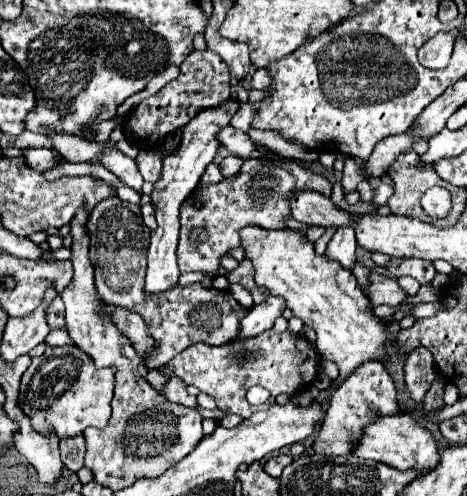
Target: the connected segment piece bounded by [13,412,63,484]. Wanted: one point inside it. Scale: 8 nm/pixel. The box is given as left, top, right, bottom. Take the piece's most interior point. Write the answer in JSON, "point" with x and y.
{"point":[43,453]}

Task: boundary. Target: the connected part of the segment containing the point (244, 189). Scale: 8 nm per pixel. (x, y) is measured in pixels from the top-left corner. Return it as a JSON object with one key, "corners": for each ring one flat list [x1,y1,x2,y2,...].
{"corners":[[261,156,261,158,245,158,241,170,231,176,223,178,217,184,201,184,183,204,181,204,181,236,179,236,179,248,177,248,177,260,181,272,215,272,221,264,221,258,231,252,231,248,241,248,241,236,239,230,245,226,259,226,263,230,285,230,285,220,291,218,291,198,303,190,313,190,323,196,331,196,331,182,315,174,313,170,305,168,301,162,295,160,283,160,273,156]]}

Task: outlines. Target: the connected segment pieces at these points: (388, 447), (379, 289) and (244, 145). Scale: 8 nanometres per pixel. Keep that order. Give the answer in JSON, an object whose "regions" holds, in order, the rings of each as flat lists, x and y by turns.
{"regions":[[[409,414,383,416,383,420,371,424,371,428,367,428,367,436,363,436,363,444,359,444,359,448,355,450,355,456,371,458,401,472,415,470,417,476,435,470,439,464,439,448,435,446,433,434]],[[375,272,371,274,371,286,365,294,371,300,371,306,379,306,379,304,399,306,409,298,409,294,399,286,397,280]],[[227,126,227,128,223,128,223,130,219,132,219,142,221,142,227,150,231,150,233,154,237,154,237,156,241,156,241,158,245,158,245,156,249,156,251,152,255,152,255,144,251,142,251,138,249,138,245,132,235,130,233,126]]]}

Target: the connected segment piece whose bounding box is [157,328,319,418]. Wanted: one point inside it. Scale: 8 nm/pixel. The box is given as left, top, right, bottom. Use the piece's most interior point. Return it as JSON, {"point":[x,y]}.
{"point":[285,363]}

